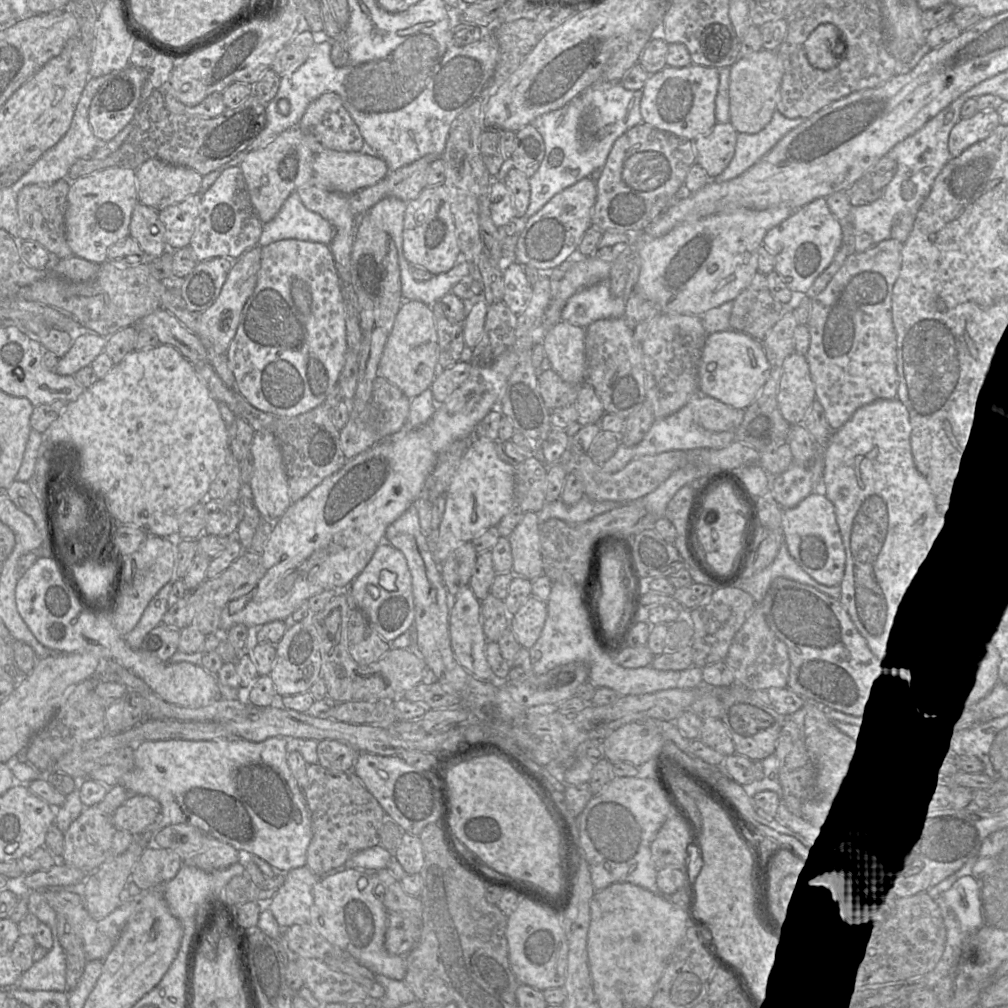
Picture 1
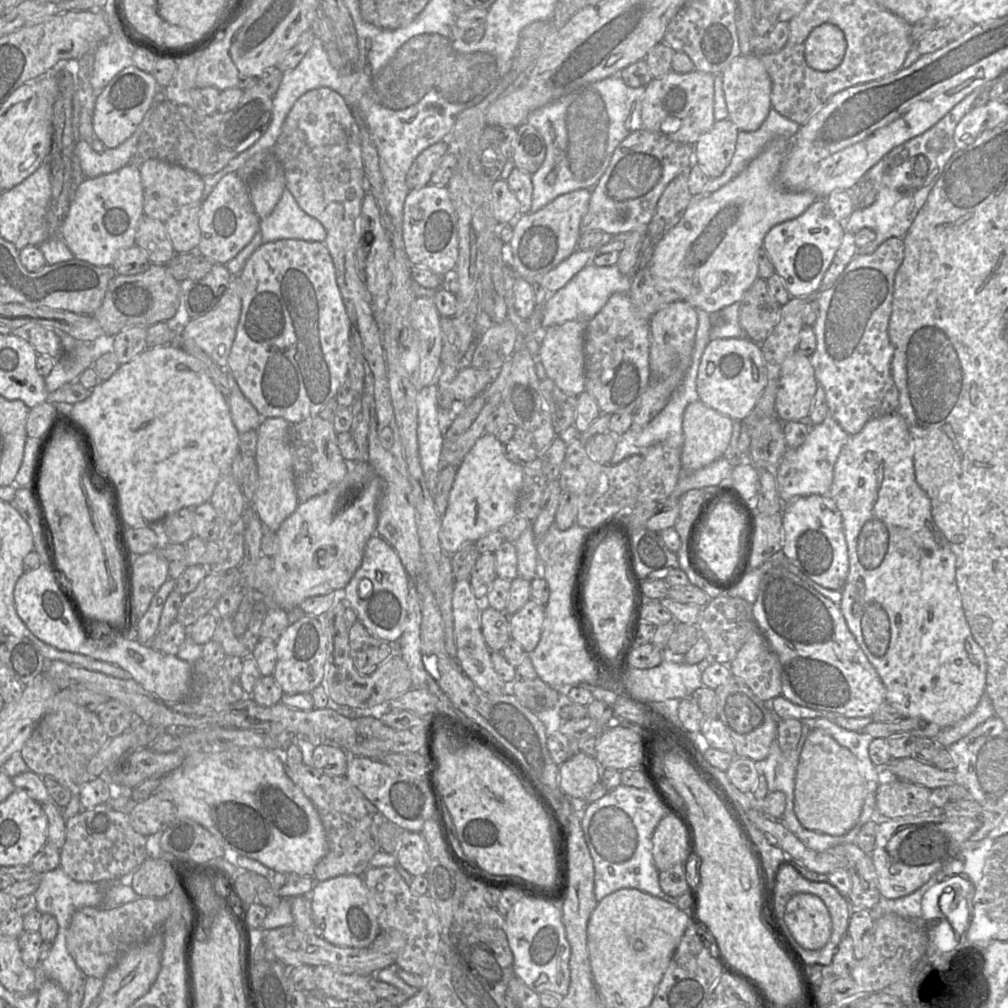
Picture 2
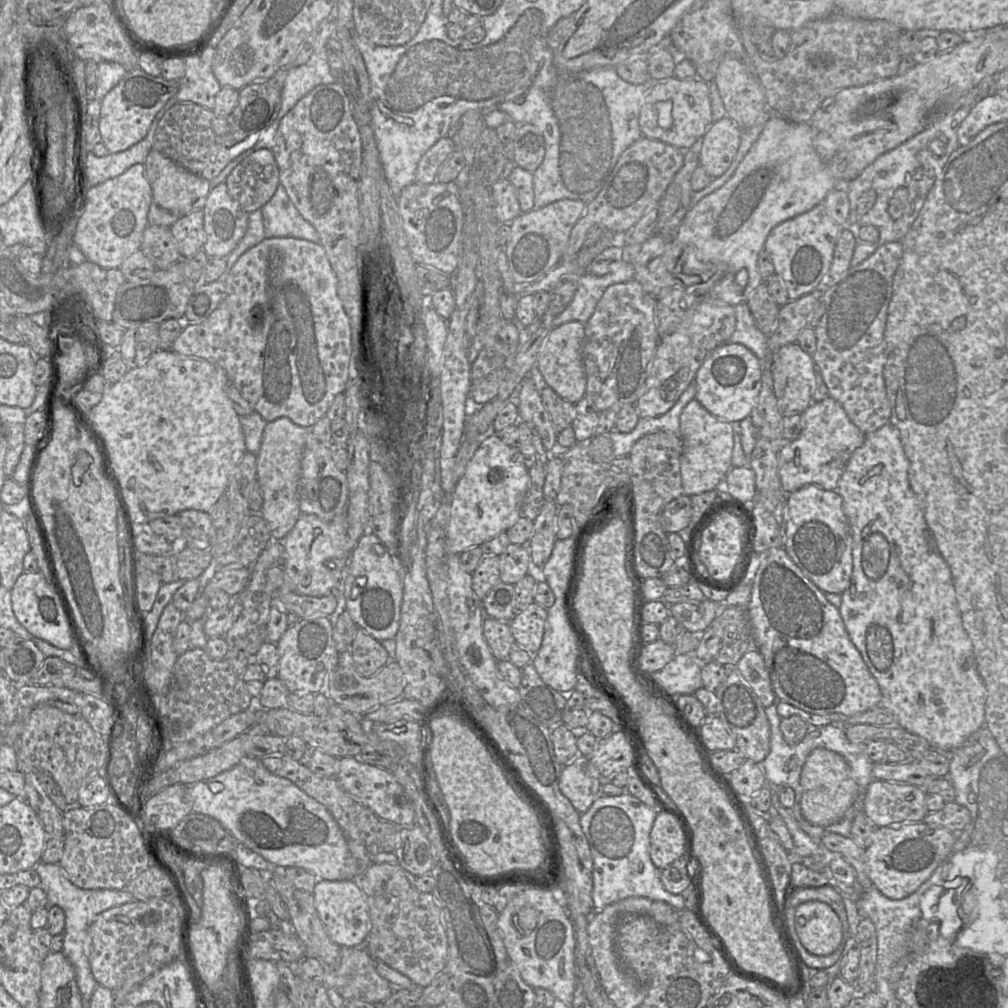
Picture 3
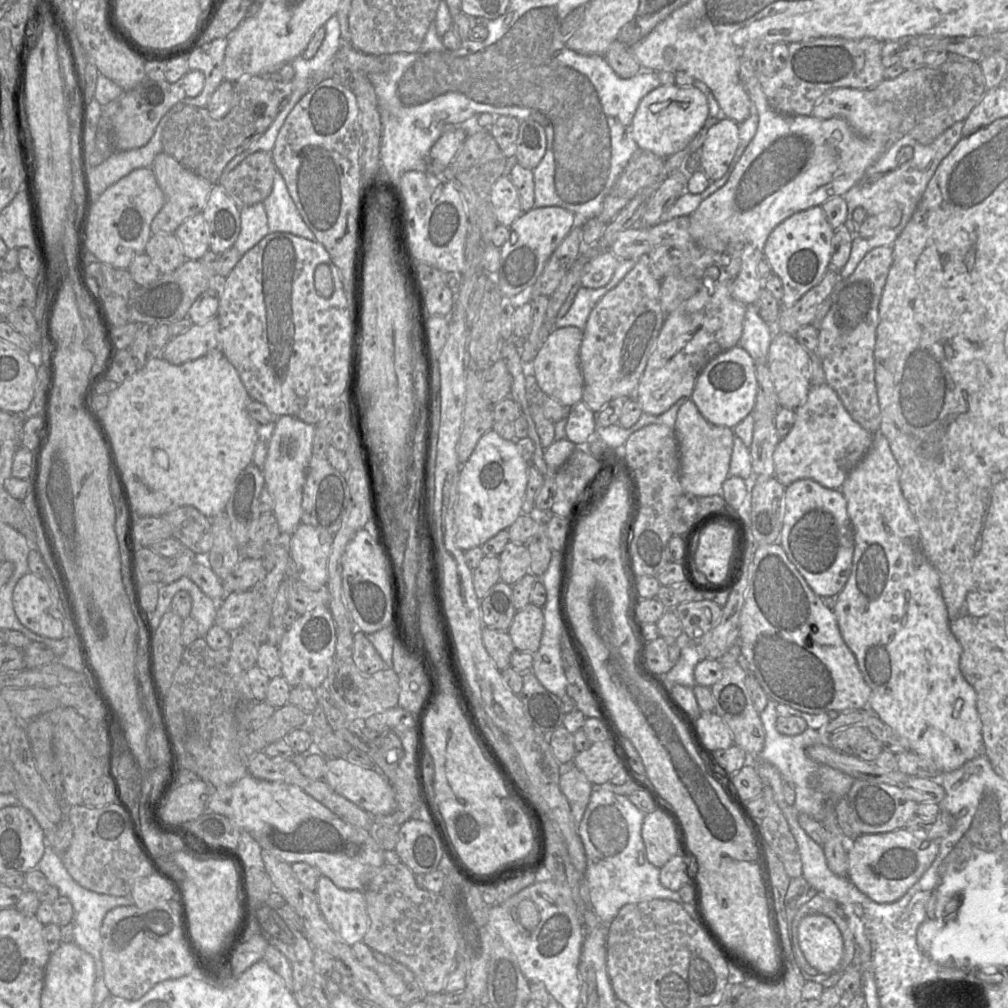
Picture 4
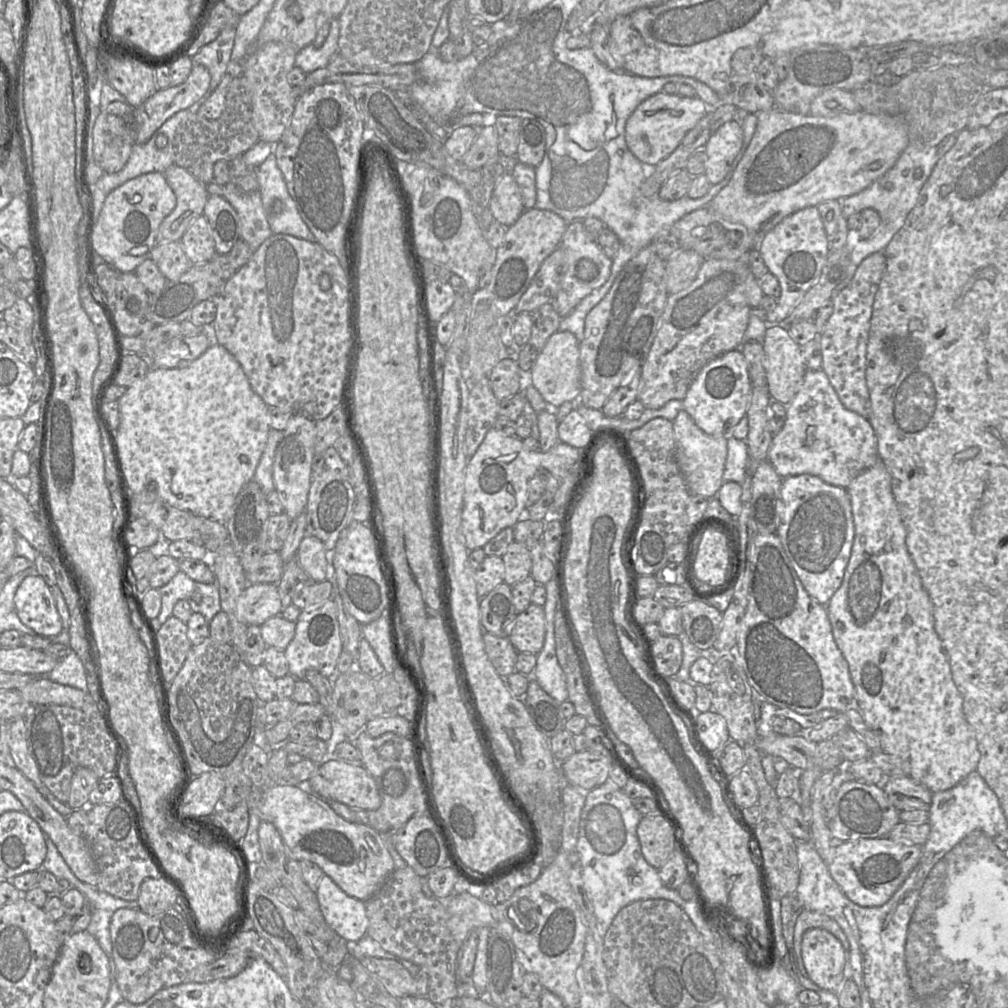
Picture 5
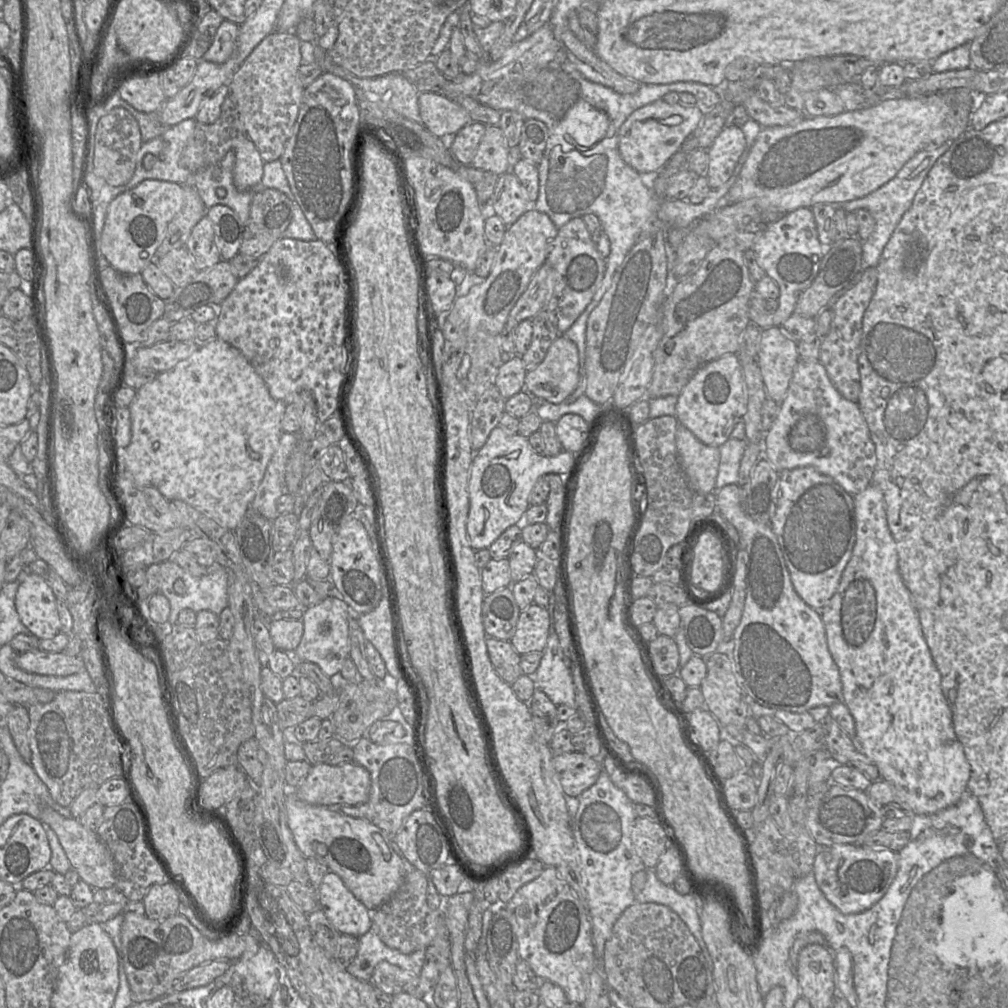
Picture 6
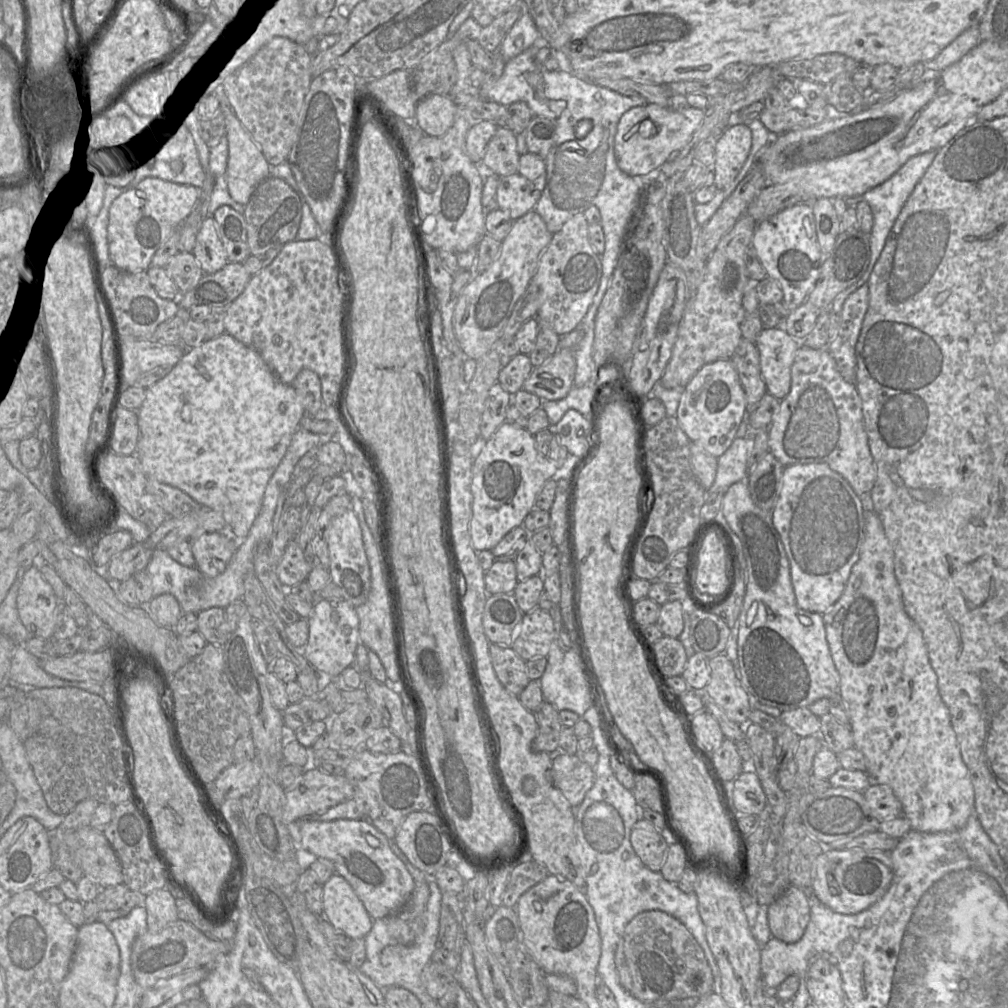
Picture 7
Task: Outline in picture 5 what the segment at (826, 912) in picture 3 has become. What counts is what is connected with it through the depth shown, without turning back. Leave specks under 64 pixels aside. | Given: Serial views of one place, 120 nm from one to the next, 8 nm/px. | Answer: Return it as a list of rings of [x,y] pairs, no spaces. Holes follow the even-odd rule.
[[[822,928],[808,929],[802,937],[801,956],[807,977],[820,989],[836,993],[847,977],[841,942]]]

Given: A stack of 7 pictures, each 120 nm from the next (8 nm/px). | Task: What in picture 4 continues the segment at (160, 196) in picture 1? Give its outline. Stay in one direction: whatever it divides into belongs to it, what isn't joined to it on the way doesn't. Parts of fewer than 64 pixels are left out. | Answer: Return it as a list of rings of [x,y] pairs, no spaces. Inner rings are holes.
[[[164,152],[155,156],[151,169],[165,198],[162,209],[151,223],[151,234],[174,234],[179,225],[187,218],[194,214],[202,213],[212,185],[202,177],[183,167],[174,158]]]

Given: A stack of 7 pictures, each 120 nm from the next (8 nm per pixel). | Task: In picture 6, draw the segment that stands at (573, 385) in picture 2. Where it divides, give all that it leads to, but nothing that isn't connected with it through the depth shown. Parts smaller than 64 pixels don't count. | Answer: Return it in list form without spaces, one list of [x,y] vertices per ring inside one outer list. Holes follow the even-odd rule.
[[[560,335],[550,345],[544,360],[534,369],[528,371],[525,378],[525,390],[531,395],[542,398],[552,404],[561,404],[573,393],[580,380],[579,352],[576,344]]]

